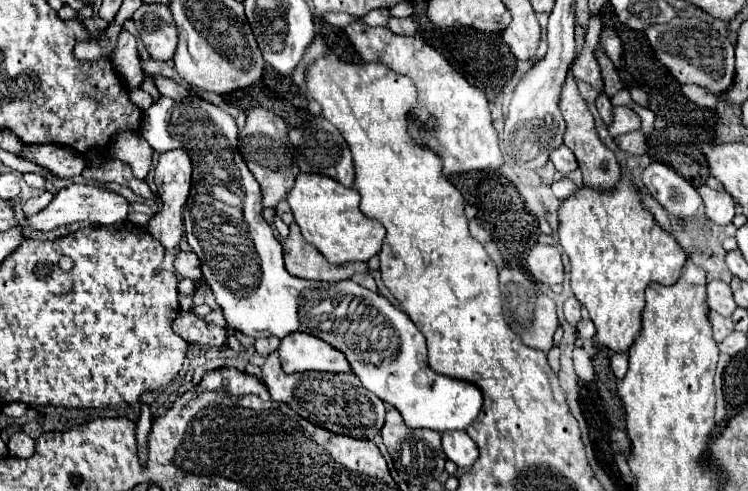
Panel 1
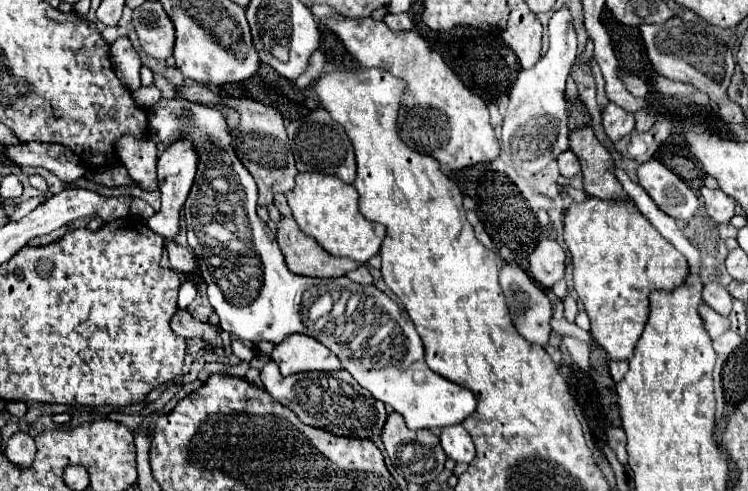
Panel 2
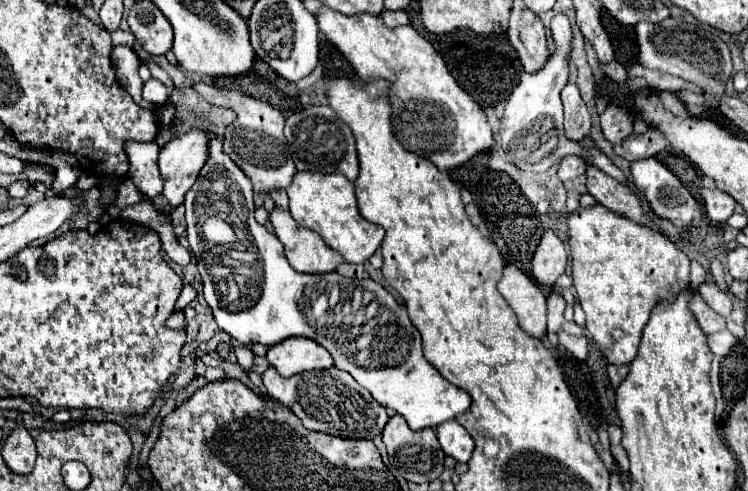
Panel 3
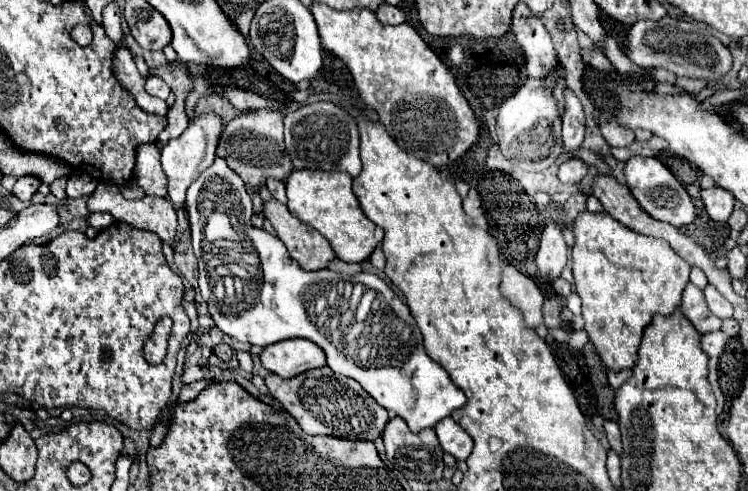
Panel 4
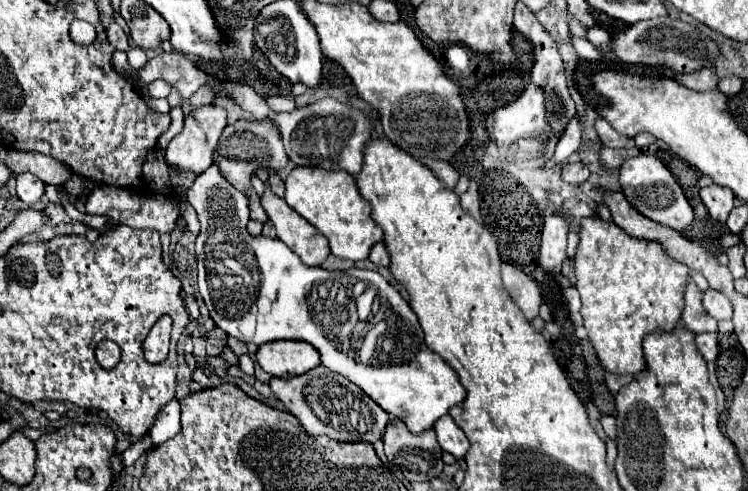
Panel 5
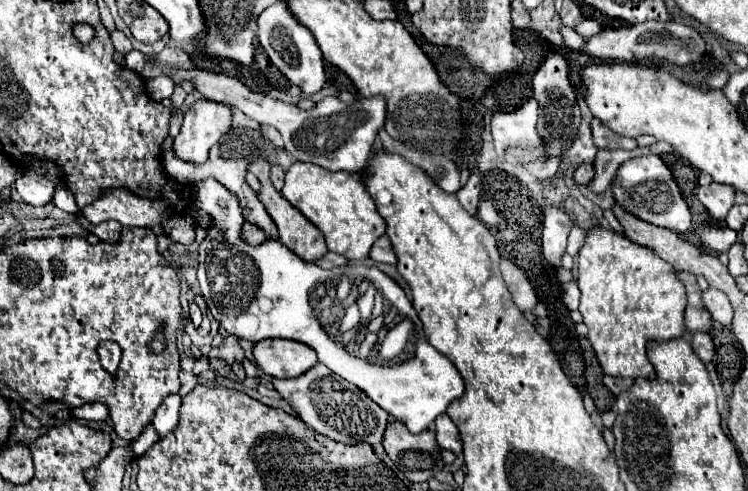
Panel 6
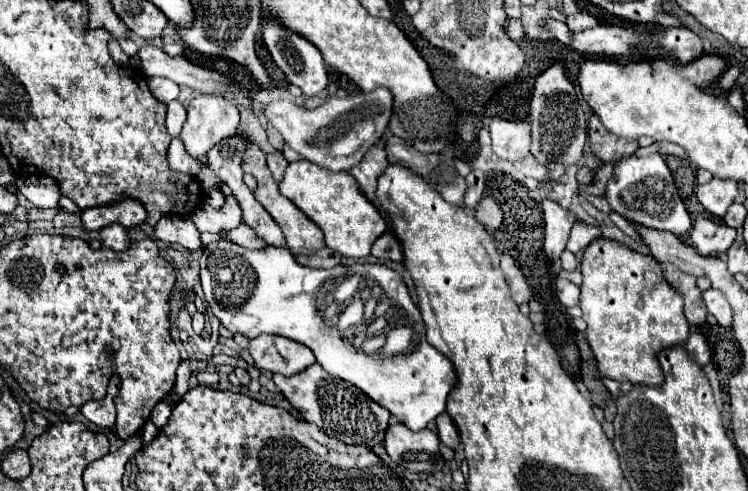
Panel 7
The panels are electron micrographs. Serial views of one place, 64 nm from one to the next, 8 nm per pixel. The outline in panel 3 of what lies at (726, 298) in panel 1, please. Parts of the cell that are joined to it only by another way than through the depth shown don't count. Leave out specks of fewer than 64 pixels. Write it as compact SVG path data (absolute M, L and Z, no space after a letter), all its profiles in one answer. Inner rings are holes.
M704 282L700 288L698 288L700 296L708 302L708 306L718 312L720 316L728 316L730 310L732 310L732 300L726 292L722 292L714 282Z

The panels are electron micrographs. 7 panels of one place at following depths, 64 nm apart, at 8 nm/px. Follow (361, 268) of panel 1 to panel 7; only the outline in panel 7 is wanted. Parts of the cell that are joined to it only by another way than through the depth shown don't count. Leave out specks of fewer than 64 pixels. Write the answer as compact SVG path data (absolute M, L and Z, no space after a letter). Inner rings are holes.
M250 144L248 152L246 152L246 156L244 156L242 168L244 168L244 172L250 172L250 174L258 180L258 188L256 188L254 196L256 196L256 200L266 208L266 212L274 218L274 222L282 228L284 238L286 238L286 248L288 248L294 256L298 256L298 254L310 256L310 254L322 250L322 248L324 248L322 230L320 230L314 222L310 222L310 218L304 216L304 212L300 212L294 204L290 204L288 198L284 198L284 196L280 194L280 190L278 190L278 186L276 186L270 170L268 170L268 166L266 166L266 156L262 154L262 150L260 150L256 144Z

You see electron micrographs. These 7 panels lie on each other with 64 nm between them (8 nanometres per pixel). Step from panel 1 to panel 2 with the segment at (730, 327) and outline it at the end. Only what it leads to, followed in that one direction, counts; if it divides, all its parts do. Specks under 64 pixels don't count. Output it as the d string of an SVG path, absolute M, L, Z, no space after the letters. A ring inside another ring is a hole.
M702 304L700 306L700 314L702 314L702 320L706 324L706 330L708 330L708 334L712 338L718 338L718 336L722 336L724 332L730 330L730 320L724 318L724 316L720 316L718 312L714 312L710 306Z

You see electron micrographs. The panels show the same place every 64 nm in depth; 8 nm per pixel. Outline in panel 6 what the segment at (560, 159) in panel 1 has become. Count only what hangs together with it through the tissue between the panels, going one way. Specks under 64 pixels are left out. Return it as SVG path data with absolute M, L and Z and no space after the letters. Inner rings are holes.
M580 164L572 174L576 184L588 184L594 178L594 168L590 164Z

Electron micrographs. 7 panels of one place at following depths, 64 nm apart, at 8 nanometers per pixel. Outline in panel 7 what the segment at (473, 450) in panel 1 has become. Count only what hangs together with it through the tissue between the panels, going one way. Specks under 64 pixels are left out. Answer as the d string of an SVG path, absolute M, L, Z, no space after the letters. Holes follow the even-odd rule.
M442 412L438 418L436 418L436 426L438 426L438 436L440 436L440 442L446 444L448 448L456 450L460 446L460 436L458 436L458 430L452 422L452 418Z

